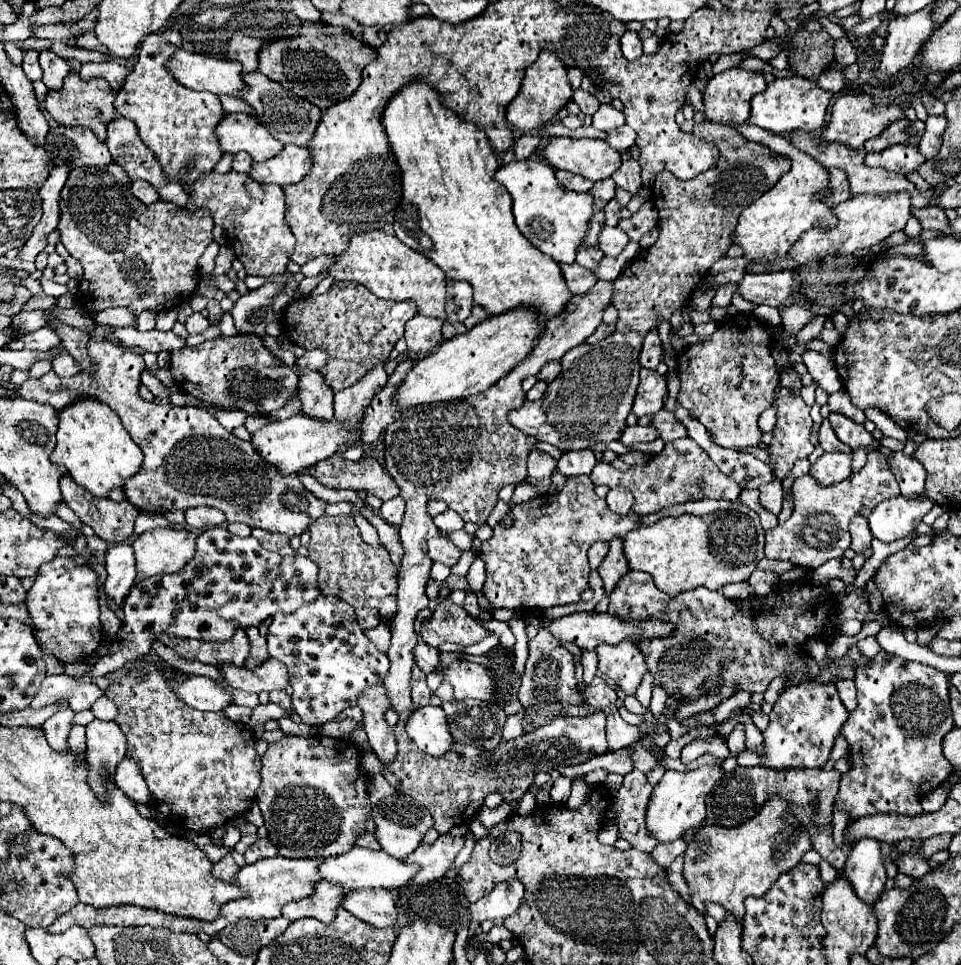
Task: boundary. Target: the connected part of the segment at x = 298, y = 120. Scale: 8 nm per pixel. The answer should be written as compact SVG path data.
M251 72L251 74L243 74L243 82L245 82L245 90L251 90L245 94L245 102L249 106L253 106L259 122L283 144L297 144L297 146L307 146L309 140L313 138L319 120L321 120L321 110L317 106L313 106L309 100L299 98L297 94L293 94L291 90L283 88L281 84L265 78L259 72Z

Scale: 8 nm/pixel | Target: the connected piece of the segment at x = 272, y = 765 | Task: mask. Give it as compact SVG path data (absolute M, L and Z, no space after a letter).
M283 736L279 742L269 744L261 760L257 804L279 856L341 856L355 846L361 834L375 832L365 784L367 774L359 766L359 754L353 744L327 736Z

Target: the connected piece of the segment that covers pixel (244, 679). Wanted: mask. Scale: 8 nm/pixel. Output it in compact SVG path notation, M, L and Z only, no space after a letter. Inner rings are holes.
M267 658L263 664L255 666L253 670L245 670L231 664L231 662L223 662L219 666L219 672L223 676L223 680L237 690L245 690L245 692L271 692L271 690L285 690L289 686L289 676L287 670L283 666L281 660L277 658Z

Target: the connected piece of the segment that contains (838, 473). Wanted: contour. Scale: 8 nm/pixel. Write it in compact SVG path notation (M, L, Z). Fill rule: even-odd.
M827 452L809 470L819 486L833 486L851 476L851 454Z

